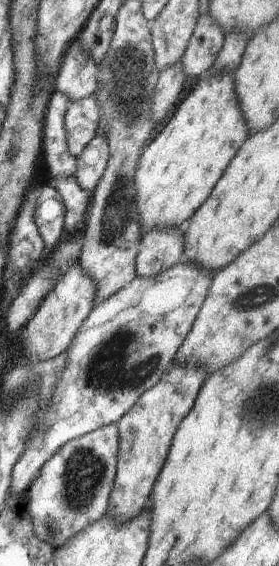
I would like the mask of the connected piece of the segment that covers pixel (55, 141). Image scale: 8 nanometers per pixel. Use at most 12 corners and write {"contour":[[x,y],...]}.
{"contour":[[54,91],[43,121],[45,168],[74,176],[64,114],[71,99]]}

